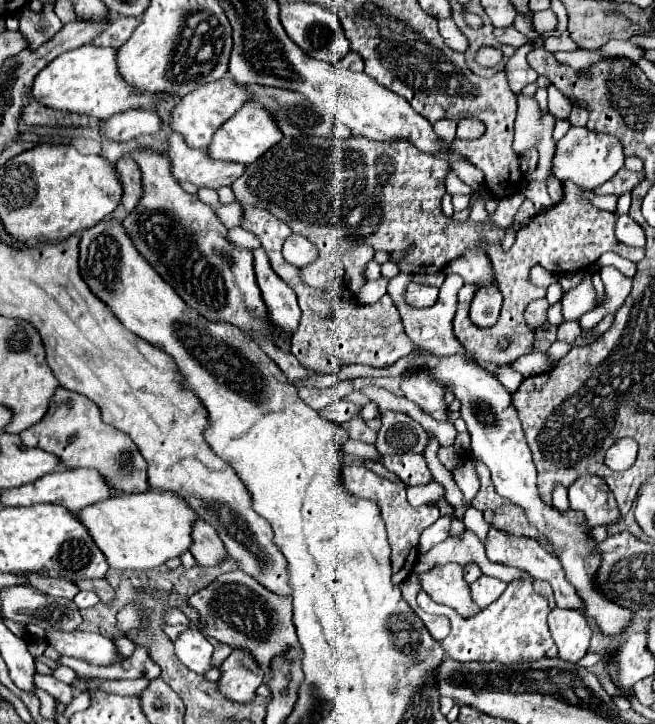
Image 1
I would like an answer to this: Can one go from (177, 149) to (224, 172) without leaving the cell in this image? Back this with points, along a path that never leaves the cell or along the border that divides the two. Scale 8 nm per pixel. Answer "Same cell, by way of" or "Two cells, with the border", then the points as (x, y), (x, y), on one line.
Same cell, by way of (200, 168)

